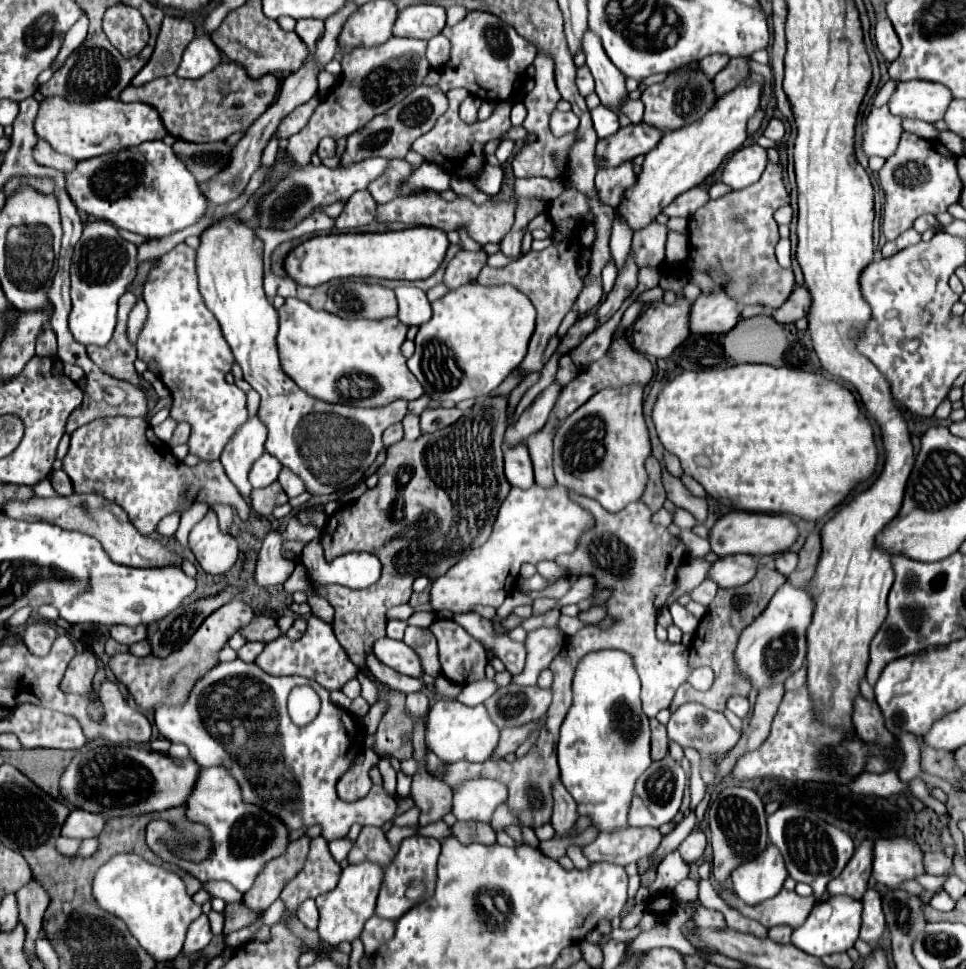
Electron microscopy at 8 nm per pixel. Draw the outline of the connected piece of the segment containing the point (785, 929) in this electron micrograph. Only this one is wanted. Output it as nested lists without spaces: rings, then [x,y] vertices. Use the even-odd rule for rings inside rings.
[[[773,926],[768,930],[768,936],[777,943],[790,944],[792,932],[791,926]]]

